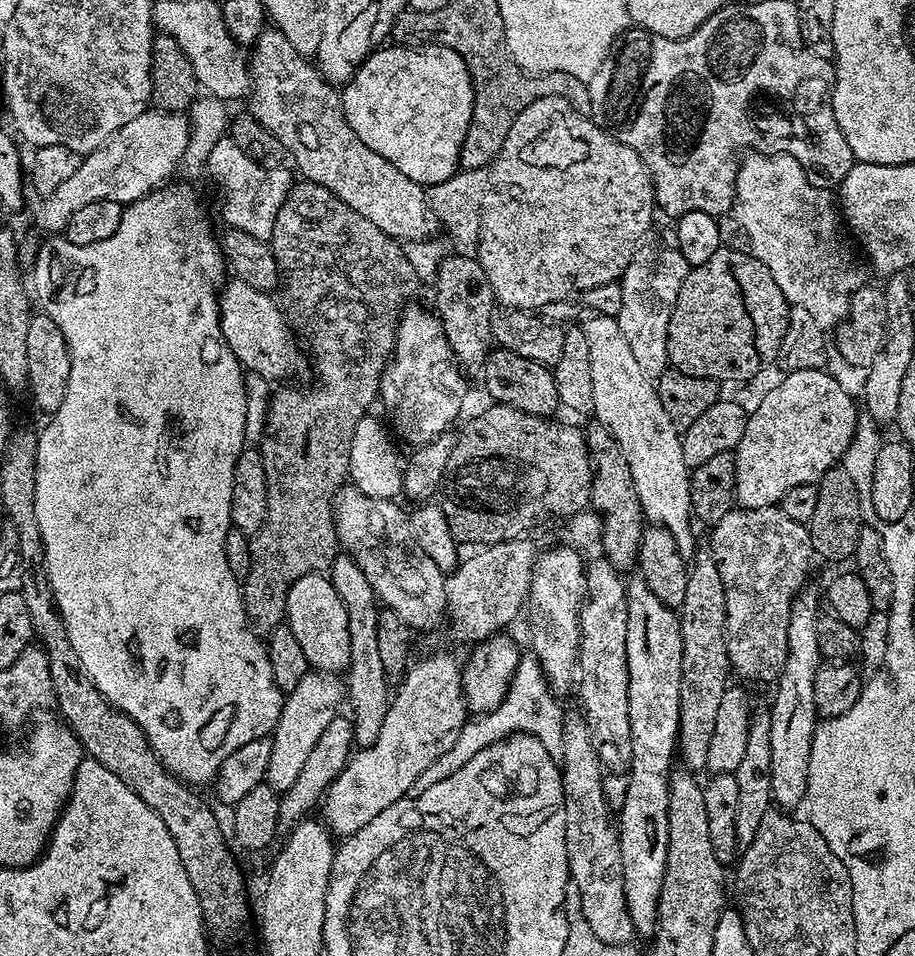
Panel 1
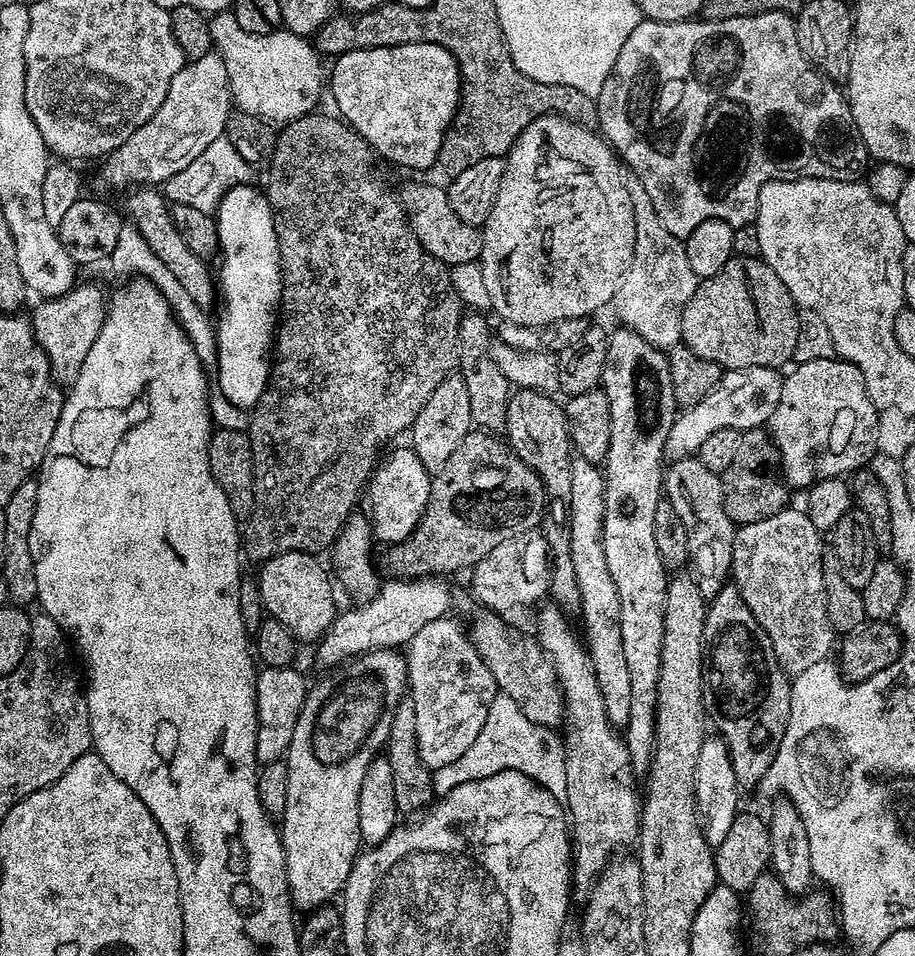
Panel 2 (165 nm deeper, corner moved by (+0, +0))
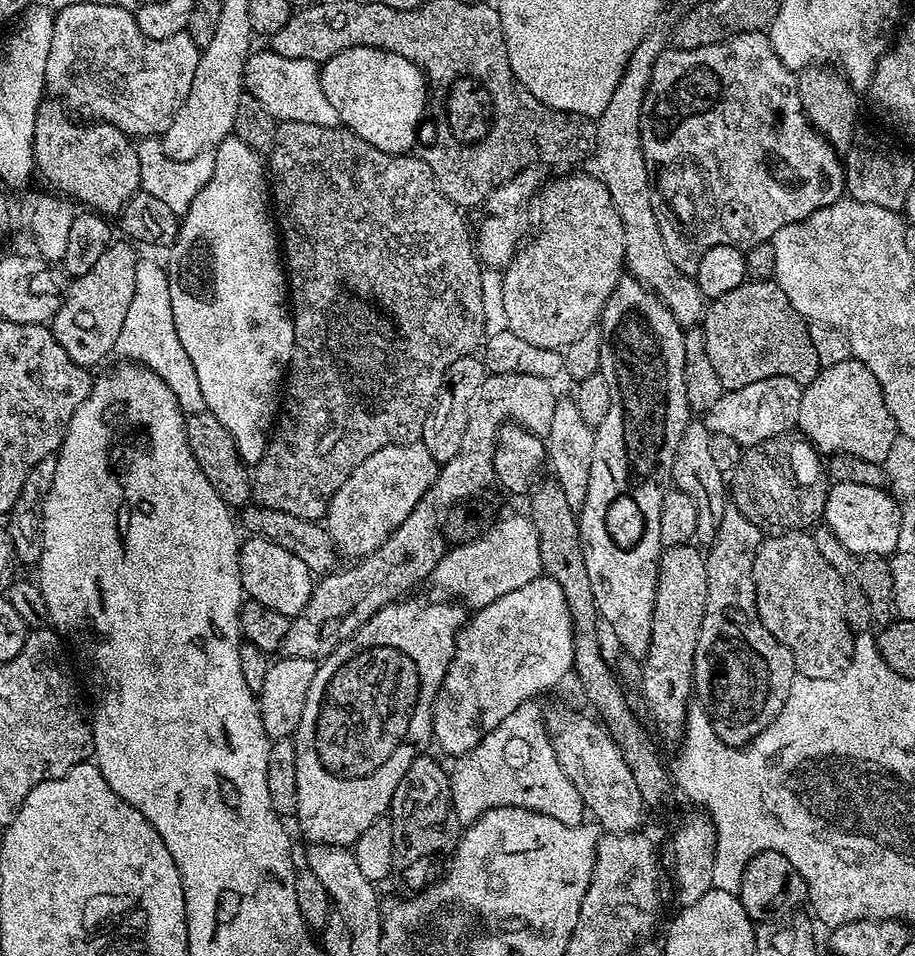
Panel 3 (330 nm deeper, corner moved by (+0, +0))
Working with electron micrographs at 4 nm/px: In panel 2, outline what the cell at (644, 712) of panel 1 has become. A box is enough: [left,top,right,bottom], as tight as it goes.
[600,327,678,774]

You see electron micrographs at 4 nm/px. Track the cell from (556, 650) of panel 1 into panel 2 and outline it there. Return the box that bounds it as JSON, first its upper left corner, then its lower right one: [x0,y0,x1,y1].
[534,606,641,890]

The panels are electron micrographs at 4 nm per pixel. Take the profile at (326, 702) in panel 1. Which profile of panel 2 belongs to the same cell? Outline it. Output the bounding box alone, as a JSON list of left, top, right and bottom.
[315,578,448,670]

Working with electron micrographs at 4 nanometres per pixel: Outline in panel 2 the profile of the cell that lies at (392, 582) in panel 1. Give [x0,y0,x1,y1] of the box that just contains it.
[470,610,564,726]

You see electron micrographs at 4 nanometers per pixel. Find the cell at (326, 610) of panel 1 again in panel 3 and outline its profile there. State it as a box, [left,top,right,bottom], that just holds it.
[240,536,314,618]

